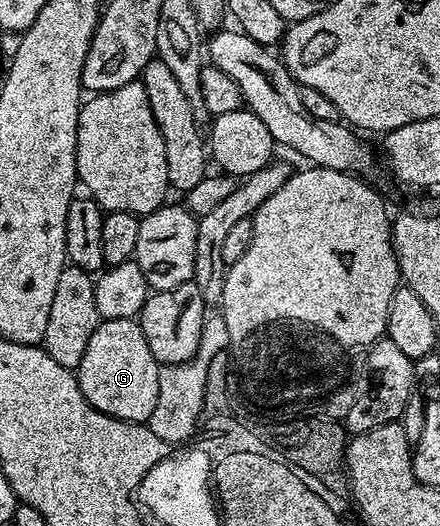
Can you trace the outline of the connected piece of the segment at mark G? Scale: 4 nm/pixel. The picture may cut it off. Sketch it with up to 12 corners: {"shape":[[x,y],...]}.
{"shape":[[99,320],[76,376],[92,408],[146,423],[158,360],[137,320]]}

